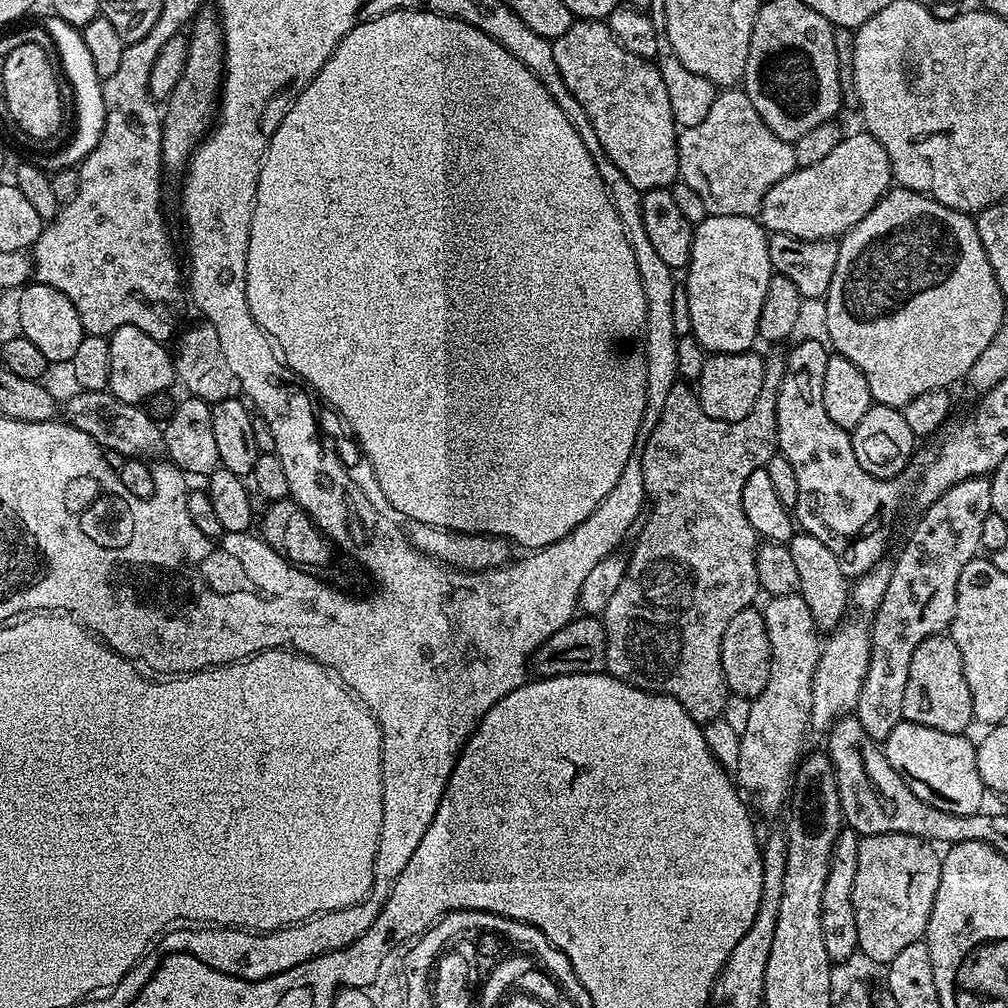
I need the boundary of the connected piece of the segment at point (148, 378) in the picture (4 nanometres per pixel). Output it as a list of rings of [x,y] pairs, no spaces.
[[[122,326],[107,337],[110,346],[110,382],[107,391],[127,404],[147,402],[154,394],[167,392],[176,380],[173,357],[163,343],[150,334],[138,330],[138,326]]]

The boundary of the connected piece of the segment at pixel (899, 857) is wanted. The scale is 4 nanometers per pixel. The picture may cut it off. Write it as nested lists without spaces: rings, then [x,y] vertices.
[[[882,834],[865,836],[858,850],[858,878],[854,878],[854,914],[858,918],[859,951],[868,960],[886,966],[893,958],[910,946],[910,942],[921,939],[928,931],[928,919],[934,906],[934,898],[940,881],[941,857],[931,843],[906,834]]]

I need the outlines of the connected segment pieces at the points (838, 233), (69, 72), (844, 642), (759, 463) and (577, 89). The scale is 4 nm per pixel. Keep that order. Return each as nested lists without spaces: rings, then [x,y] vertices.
[[[867,130],[859,131],[853,136],[852,133],[845,135],[844,140],[838,142],[838,146],[834,146],[826,158],[822,158],[822,162],[814,162],[814,166],[805,168],[796,167],[786,174],[786,178],[782,178],[782,182],[774,182],[774,186],[766,190],[758,219],[769,233],[781,232],[803,240],[836,240],[862,222],[870,210],[874,210],[876,203],[893,187],[892,167],[882,142],[874,139]]]
[[[48,14],[48,17],[42,20],[42,27],[50,34],[50,38],[53,39],[58,49],[67,80],[71,84],[71,89],[74,90],[75,100],[75,114],[72,117],[73,123],[75,123],[74,137],[69,140],[68,144],[60,152],[37,157],[34,162],[40,169],[51,174],[60,172],[62,169],[77,167],[97,148],[97,144],[101,140],[102,130],[105,129],[105,118],[108,112],[105,110],[103,80],[100,79],[100,75],[95,69],[83,33],[54,14]]]
[[[881,562],[871,568],[866,575],[859,577],[850,588],[850,607],[840,627],[823,641],[820,650],[820,661],[812,683],[812,713],[810,728],[813,733],[827,733],[841,716],[847,716],[855,709],[858,696],[864,685],[870,666],[872,646],[872,620],[876,611],[882,606],[882,596],[890,586],[892,569]]]
[[[768,356],[764,362],[764,385],[762,386],[762,394],[758,394],[758,402],[754,402],[754,410],[750,410],[750,414],[746,414],[746,418],[742,418],[738,422],[730,422],[729,424],[725,420],[715,420],[710,418],[702,410],[700,405],[700,397],[695,391],[692,392],[687,383],[677,382],[674,386],[670,386],[670,394],[666,394],[666,406],[662,406],[662,414],[658,418],[658,422],[654,426],[654,430],[650,434],[650,438],[646,438],[646,446],[642,450],[642,482],[644,483],[644,490],[647,499],[650,501],[651,516],[648,523],[646,523],[640,538],[635,541],[632,556],[627,557],[628,569],[626,574],[622,578],[622,582],[618,585],[618,590],[614,590],[614,598],[610,598],[610,602],[606,606],[606,610],[602,614],[604,622],[604,629],[606,630],[606,638],[608,639],[608,645],[606,646],[606,658],[608,659],[608,666],[606,669],[607,675],[615,676],[617,680],[622,680],[626,684],[633,684],[636,688],[641,688],[644,692],[654,692],[658,696],[669,696],[678,701],[678,703],[684,707],[686,714],[690,714],[690,718],[694,718],[696,723],[703,726],[710,720],[718,720],[723,717],[723,707],[726,706],[726,700],[730,695],[728,690],[728,683],[724,680],[722,674],[722,634],[726,634],[726,626],[730,622],[730,618],[734,618],[734,614],[738,614],[738,610],[746,610],[753,607],[757,603],[756,595],[761,595],[762,589],[760,587],[760,565],[756,559],[756,549],[758,547],[758,537],[754,526],[750,526],[750,518],[746,518],[746,510],[742,510],[742,486],[746,486],[746,478],[750,478],[750,474],[754,474],[754,470],[765,467],[772,456],[777,455],[778,449],[776,447],[776,431],[778,430],[778,414],[776,413],[776,395],[780,389],[780,383],[784,377],[784,361],[785,357],[781,356]]]
[[[573,19],[570,30],[552,41],[552,49],[554,66],[558,66],[562,82],[566,82],[570,94],[574,94],[582,110],[586,110],[586,118],[590,118],[590,126],[594,126],[594,134],[598,134],[598,142],[602,142],[602,150],[606,150],[610,162],[622,170],[626,182],[641,194],[655,188],[671,189],[680,175],[676,145],[678,125],[670,110],[666,82],[662,82],[662,74],[655,63],[624,49],[604,20]]]

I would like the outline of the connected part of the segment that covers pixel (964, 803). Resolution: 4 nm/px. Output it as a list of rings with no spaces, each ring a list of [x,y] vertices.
[[[903,719],[898,726],[894,726],[894,730],[890,730],[890,734],[882,742],[882,747],[890,766],[894,766],[894,770],[898,770],[898,774],[904,779],[906,786],[910,786],[910,790],[914,790],[914,794],[918,794],[918,798],[922,798],[922,802],[926,802],[938,810],[946,810],[950,814],[965,816],[981,811],[983,804],[980,803],[983,802],[984,795],[986,795],[984,783],[978,774],[976,744],[968,741],[968,738],[964,734],[946,734],[946,730],[934,730],[930,726],[922,726]]]

